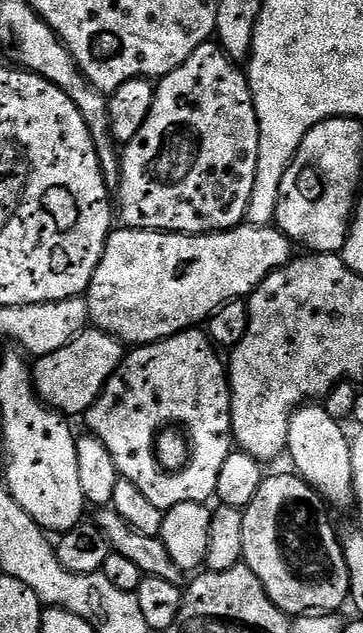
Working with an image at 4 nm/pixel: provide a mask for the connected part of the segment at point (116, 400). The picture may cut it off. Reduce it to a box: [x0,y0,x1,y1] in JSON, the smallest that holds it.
[83,329,235,513]

